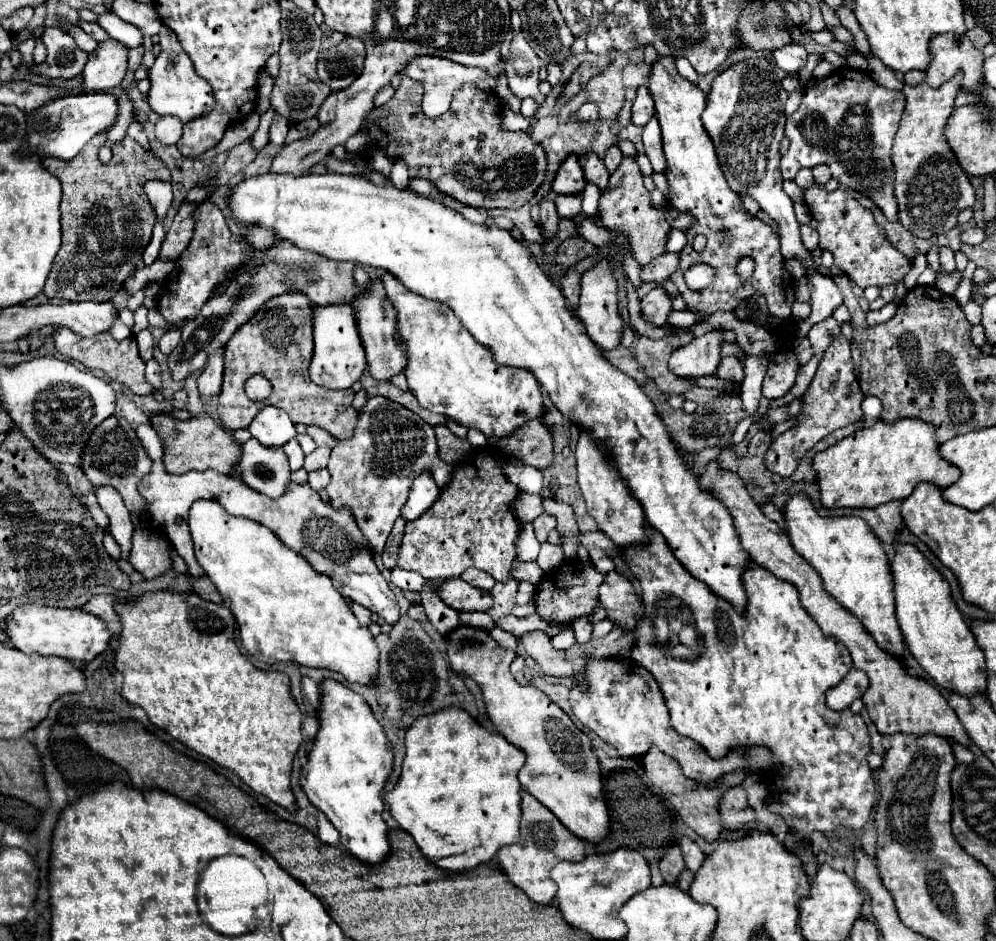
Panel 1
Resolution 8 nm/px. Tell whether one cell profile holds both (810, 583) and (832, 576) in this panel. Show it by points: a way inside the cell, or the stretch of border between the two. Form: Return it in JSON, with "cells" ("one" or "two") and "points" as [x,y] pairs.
{"cells":"two","points":[[786,531],[794,550],[820,575],[824,590],[836,602],[839,602],[846,610],[849,610],[858,618],[866,632],[872,636],[876,643]]}

